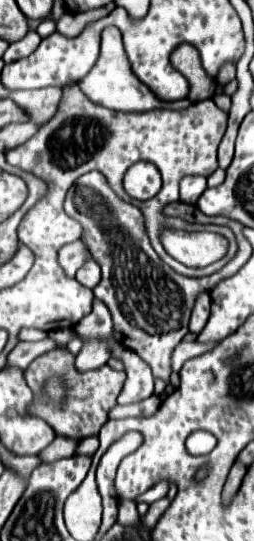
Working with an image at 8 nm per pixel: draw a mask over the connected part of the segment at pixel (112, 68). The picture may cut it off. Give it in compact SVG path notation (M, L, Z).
M105 28L103 30L99 62L95 64L91 74L87 74L87 78L83 78L83 82L79 82L79 88L85 92L85 96L91 102L105 106L105 108L111 108L111 110L121 110L121 112L147 112L147 110L155 110L155 108L181 110L181 108L187 108L193 104L187 98L179 100L179 102L163 102L147 86L143 86L143 82L139 82L135 78L135 74L131 74L131 66L127 62L127 56L125 56L125 50L121 44L121 32L117 28Z

